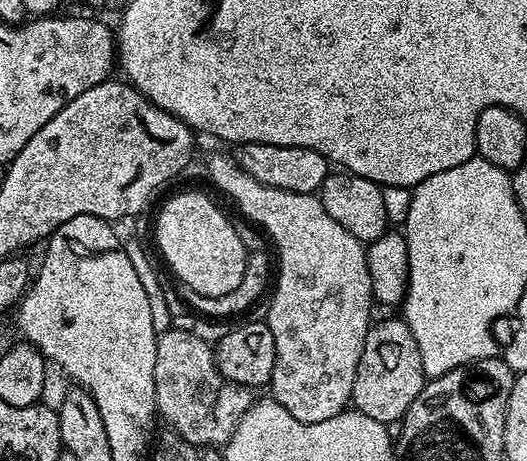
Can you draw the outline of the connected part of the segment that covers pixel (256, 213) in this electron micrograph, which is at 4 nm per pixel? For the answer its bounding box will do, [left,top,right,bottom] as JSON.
[205,153,375,423]

